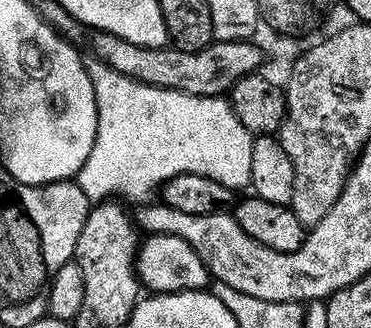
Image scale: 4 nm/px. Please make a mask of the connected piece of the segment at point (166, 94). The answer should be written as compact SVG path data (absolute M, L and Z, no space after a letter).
M91 62L86 63L89 72L89 80L93 84L93 92L95 93L95 103L97 104L97 132L95 133L95 143L89 152L89 156L85 160L82 170L77 175L77 181L81 192L85 192L88 203L98 204L106 202L118 190L127 190L131 186L131 182L158 182L164 184L173 177L177 177L183 173L195 173L201 176L211 177L213 180L226 184L236 184L235 182L246 183L251 172L251 161L253 160L253 148L251 147L253 135L247 131L245 124L241 124L241 120L237 120L237 116L233 112L230 101L226 97L218 98L202 98L201 96L193 96L185 92L177 92L176 90L166 90L160 86L150 86L144 82L138 82L135 78L130 78L123 74L122 69L110 66L107 62Z

